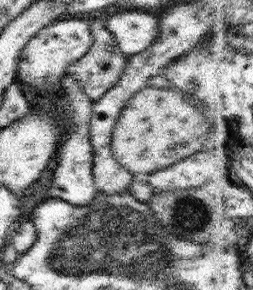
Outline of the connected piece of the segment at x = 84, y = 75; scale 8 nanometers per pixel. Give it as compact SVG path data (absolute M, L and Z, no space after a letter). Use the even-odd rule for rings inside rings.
M89 18L90 29L92 29L93 45L86 55L78 59L75 63L68 65L67 76L74 78L80 88L89 94L91 100L98 101L110 87L113 87L126 70L128 56L126 56L117 45L116 39L110 34L102 19Z

